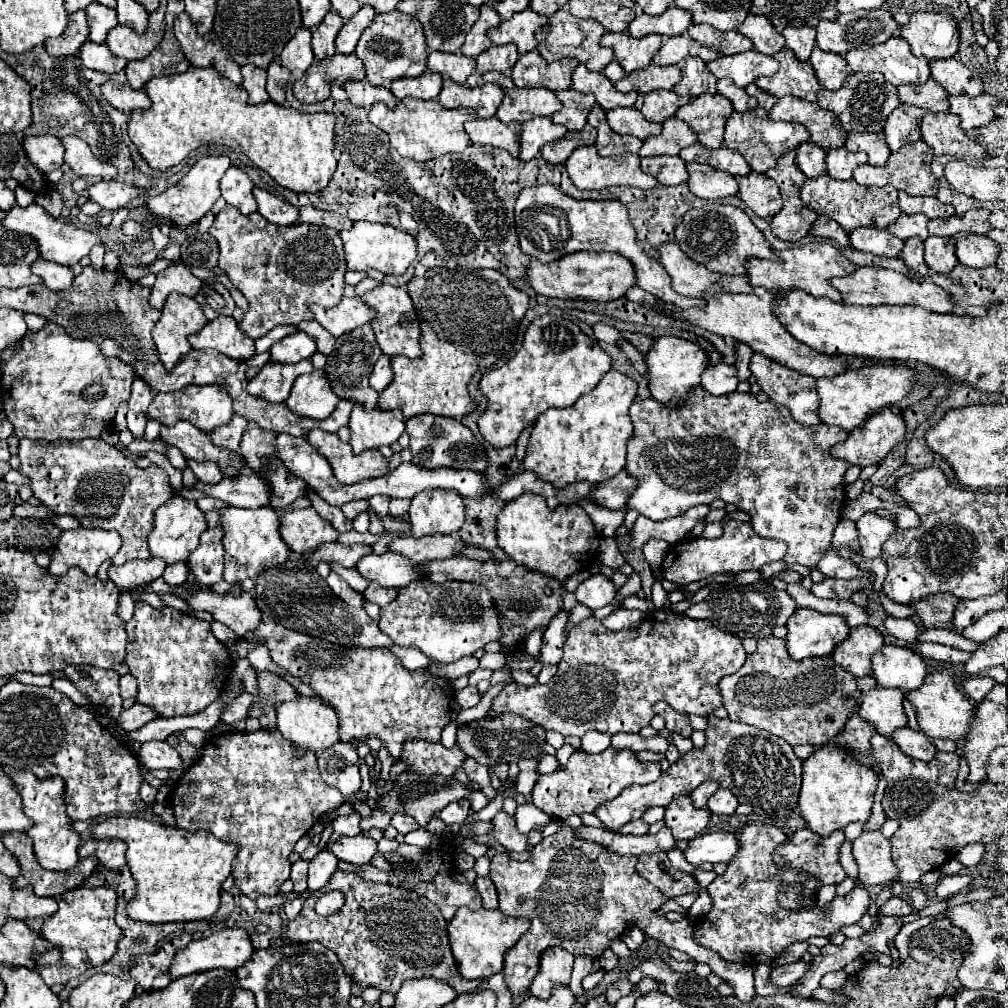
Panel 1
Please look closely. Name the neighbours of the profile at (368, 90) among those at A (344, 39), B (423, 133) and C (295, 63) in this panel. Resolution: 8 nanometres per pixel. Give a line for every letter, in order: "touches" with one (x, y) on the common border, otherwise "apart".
A: apart
B: touches (386, 105)
C: apart

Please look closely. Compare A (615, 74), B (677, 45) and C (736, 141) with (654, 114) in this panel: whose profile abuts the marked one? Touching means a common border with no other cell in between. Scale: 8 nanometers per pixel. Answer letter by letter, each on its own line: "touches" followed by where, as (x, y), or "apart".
A: apart
B: apart
C: apart

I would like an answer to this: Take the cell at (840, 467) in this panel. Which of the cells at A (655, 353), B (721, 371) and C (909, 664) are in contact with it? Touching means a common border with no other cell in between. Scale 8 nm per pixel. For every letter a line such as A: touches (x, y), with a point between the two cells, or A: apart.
A: touches (679, 404)
B: touches (713, 394)
C: apart

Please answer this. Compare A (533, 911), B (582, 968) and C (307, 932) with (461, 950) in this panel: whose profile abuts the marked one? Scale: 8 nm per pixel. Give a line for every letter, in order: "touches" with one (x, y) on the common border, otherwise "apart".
A: touches (519, 936)
B: apart
C: touches (454, 958)

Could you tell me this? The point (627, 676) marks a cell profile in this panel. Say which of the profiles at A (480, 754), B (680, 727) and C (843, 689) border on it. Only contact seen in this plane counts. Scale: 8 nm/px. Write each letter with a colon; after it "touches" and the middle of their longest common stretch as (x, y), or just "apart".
A: touches (523, 717)
B: touches (671, 707)
C: touches (726, 675)

